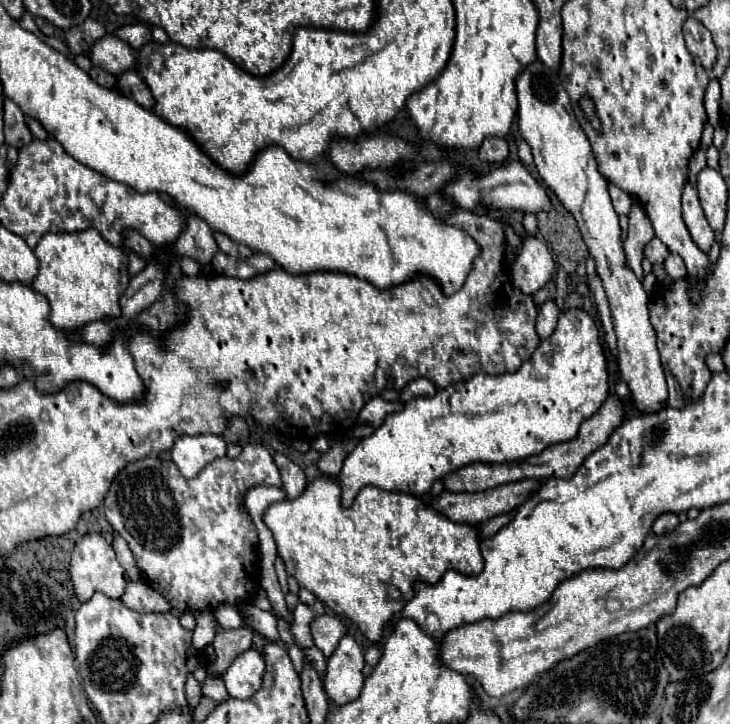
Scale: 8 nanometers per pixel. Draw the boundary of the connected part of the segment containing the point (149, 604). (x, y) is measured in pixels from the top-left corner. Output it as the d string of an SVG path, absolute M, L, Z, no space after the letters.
M144 580L128 582L122 602L136 612L168 612L170 604L166 604L164 596L154 592Z

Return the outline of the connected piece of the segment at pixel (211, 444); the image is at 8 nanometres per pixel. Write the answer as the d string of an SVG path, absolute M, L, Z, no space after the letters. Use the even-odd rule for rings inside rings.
M198 434L178 436L172 448L172 462L178 466L184 478L194 478L206 464L226 456L228 448L222 436Z

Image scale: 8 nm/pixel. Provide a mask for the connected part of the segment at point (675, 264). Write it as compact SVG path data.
M670 254L670 256L664 260L664 270L666 270L666 274L668 274L672 280L686 278L684 260L682 260L678 254Z

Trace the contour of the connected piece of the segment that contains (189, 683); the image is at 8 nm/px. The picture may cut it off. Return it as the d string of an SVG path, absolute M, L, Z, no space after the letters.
M190 674L188 680L186 680L186 700L188 700L188 706L190 706L190 708L196 708L198 702L200 702L200 696L202 696L200 684L198 684L196 678Z

